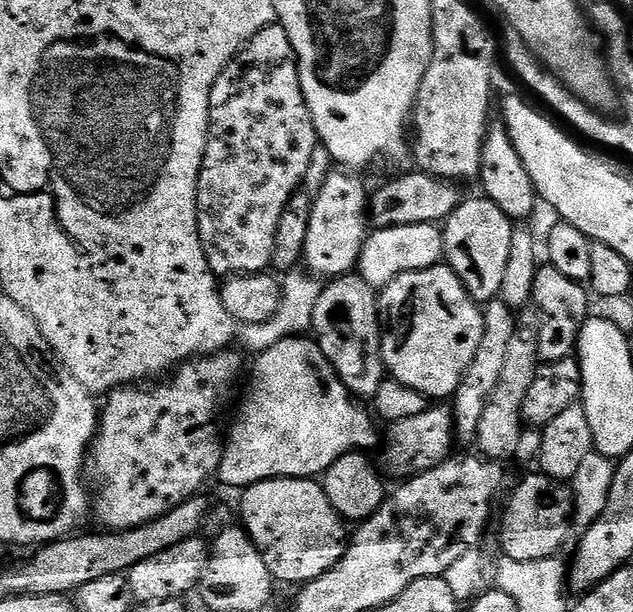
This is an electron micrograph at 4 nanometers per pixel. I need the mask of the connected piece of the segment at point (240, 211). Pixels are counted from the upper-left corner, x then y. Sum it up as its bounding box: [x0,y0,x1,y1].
[196,24,317,277]

